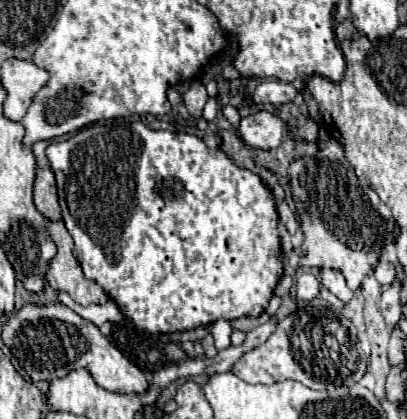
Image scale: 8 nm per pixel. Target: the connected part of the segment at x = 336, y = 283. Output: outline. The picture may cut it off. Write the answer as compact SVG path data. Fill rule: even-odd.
M322 269L322 285L344 303L348 303L354 297L354 291L348 289L344 275L336 269Z

